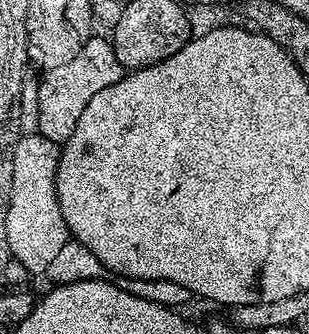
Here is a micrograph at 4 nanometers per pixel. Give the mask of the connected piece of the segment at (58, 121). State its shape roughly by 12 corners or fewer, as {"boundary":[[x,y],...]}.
{"boundary":[[109,37],[41,75],[37,133],[64,144],[88,100],[120,81]]}

